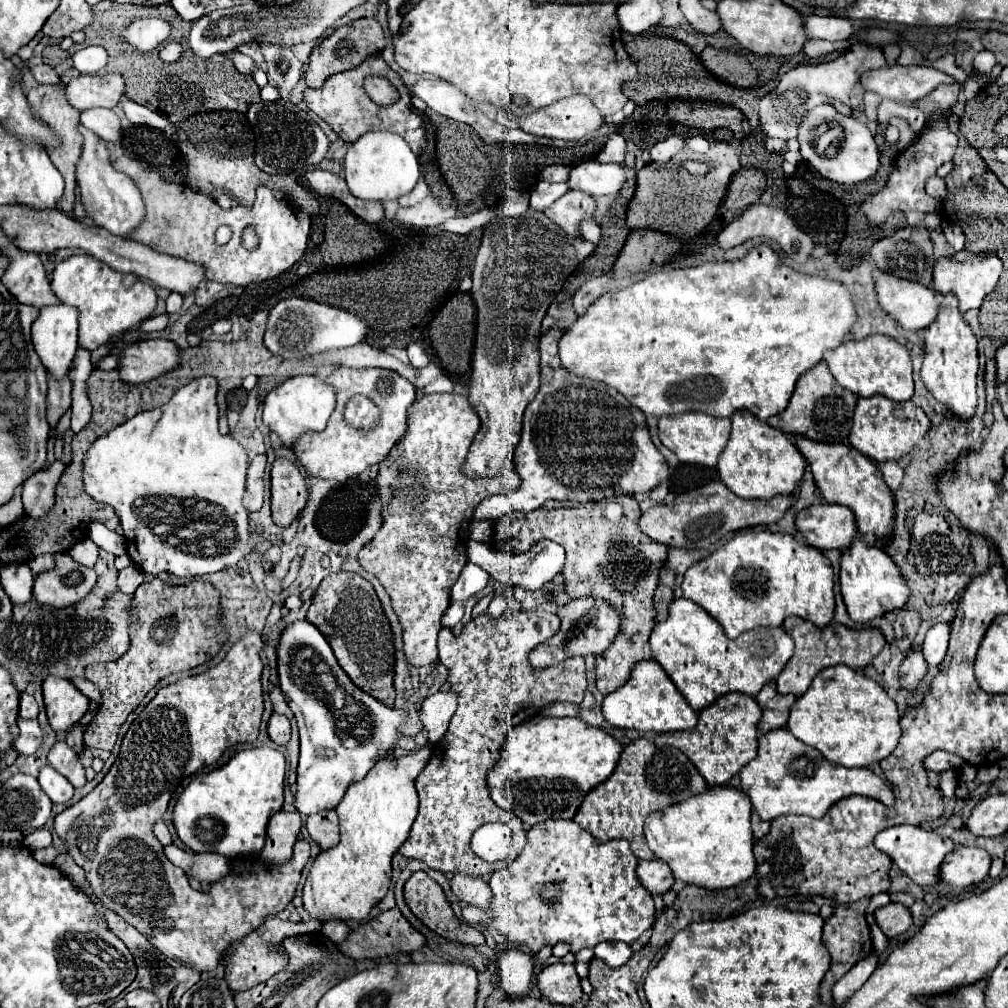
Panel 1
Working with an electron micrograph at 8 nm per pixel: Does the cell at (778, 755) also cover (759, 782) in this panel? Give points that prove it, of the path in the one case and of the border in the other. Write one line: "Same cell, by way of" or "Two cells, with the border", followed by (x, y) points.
Same cell, by way of (758, 779)

